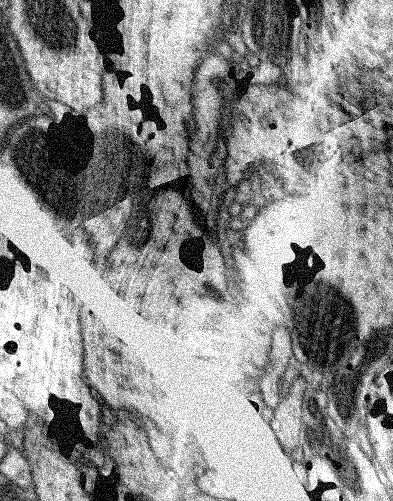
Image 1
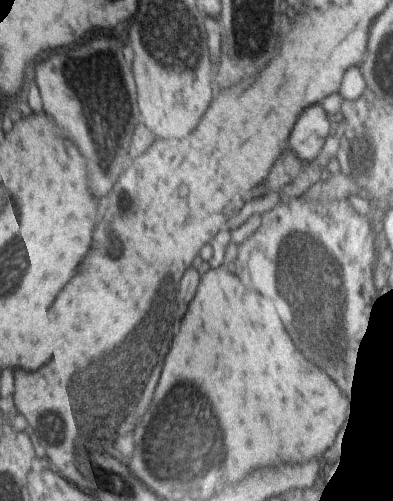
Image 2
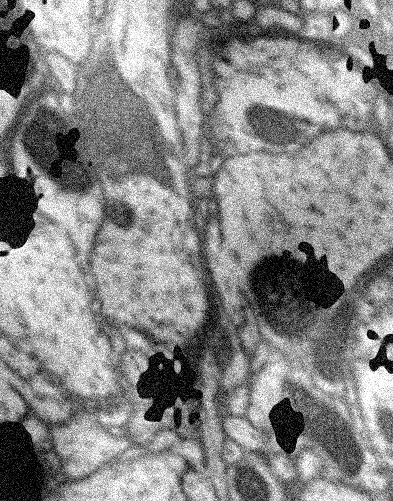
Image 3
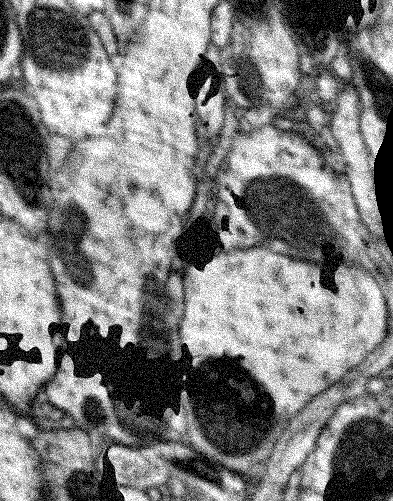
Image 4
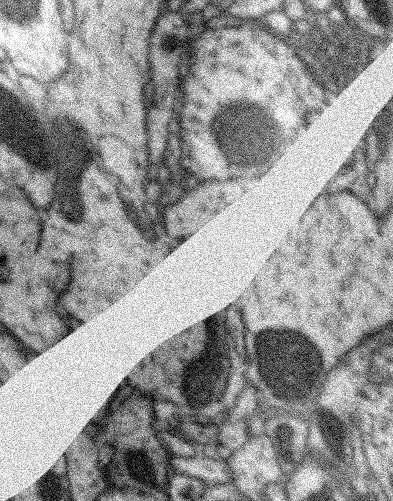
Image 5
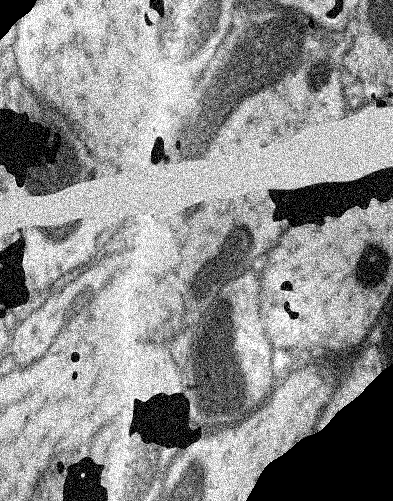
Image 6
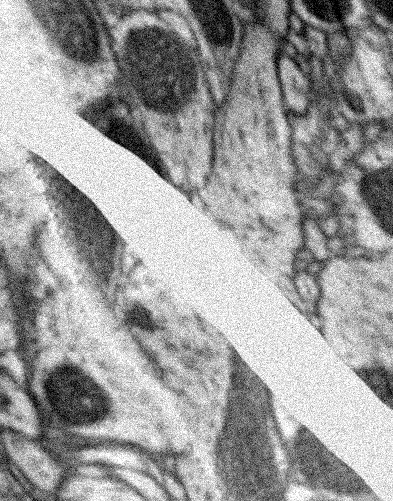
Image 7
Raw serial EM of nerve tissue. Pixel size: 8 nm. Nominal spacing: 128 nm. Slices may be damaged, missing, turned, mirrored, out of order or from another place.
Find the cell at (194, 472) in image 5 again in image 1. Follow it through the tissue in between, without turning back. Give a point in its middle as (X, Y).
(214, 483)

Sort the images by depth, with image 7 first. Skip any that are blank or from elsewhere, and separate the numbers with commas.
7, 2, 4, 6, 5, 1, 3

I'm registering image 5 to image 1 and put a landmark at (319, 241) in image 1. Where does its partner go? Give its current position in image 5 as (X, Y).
(278, 290)

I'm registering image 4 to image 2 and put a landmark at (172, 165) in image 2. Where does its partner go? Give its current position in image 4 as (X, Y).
(118, 172)

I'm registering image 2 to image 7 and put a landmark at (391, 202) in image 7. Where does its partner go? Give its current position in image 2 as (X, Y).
(302, 281)

